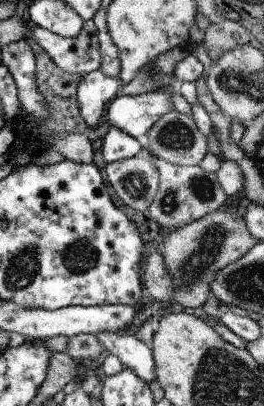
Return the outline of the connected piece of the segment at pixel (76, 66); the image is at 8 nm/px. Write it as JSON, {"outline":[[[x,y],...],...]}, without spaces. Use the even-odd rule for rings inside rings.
{"outline":[[[93,19],[85,21],[84,29],[73,38],[62,37],[38,26],[32,31],[32,38],[64,71],[85,76],[100,69],[98,29]]]}

